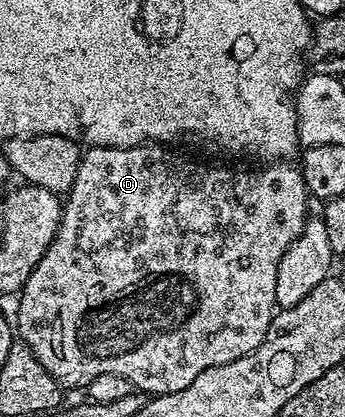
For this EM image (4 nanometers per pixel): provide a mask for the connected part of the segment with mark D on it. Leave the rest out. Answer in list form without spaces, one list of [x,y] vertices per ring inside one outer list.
[[[144,144],[141,146],[130,146],[129,148],[92,146],[84,149],[82,151],[82,158],[76,168],[76,180],[74,184],[72,184],[71,189],[65,194],[63,215],[61,216],[61,224],[57,228],[57,236],[53,240],[53,244],[49,244],[45,256],[41,256],[37,268],[33,268],[29,280],[25,280],[22,291],[18,295],[18,337],[31,349],[33,356],[37,356],[37,360],[41,360],[41,364],[45,367],[45,372],[49,372],[49,376],[53,376],[53,380],[57,380],[57,384],[66,388],[68,391],[75,390],[78,386],[79,389],[86,388],[89,384],[89,380],[94,380],[94,378],[102,376],[105,372],[117,372],[117,376],[125,376],[125,380],[129,380],[136,391],[142,392],[147,396],[168,394],[169,392],[181,392],[181,388],[189,388],[189,384],[193,384],[193,380],[197,380],[197,376],[201,376],[201,372],[205,372],[205,368],[229,364],[233,360],[237,360],[241,356],[253,352],[268,338],[267,333],[271,327],[271,321],[273,321],[277,313],[275,304],[275,297],[277,296],[277,264],[281,264],[281,256],[285,256],[285,252],[291,247],[293,240],[297,240],[297,236],[301,236],[301,228],[307,223],[309,217],[309,211],[307,211],[309,195],[307,193],[307,185],[303,182],[302,169],[300,169],[298,165],[287,166],[291,164],[280,160],[264,165],[262,168],[255,168],[259,170],[230,170],[227,166],[206,166],[203,162],[194,162],[193,159],[186,158],[185,155],[178,154],[175,150],[178,149],[172,148],[167,144]]]

